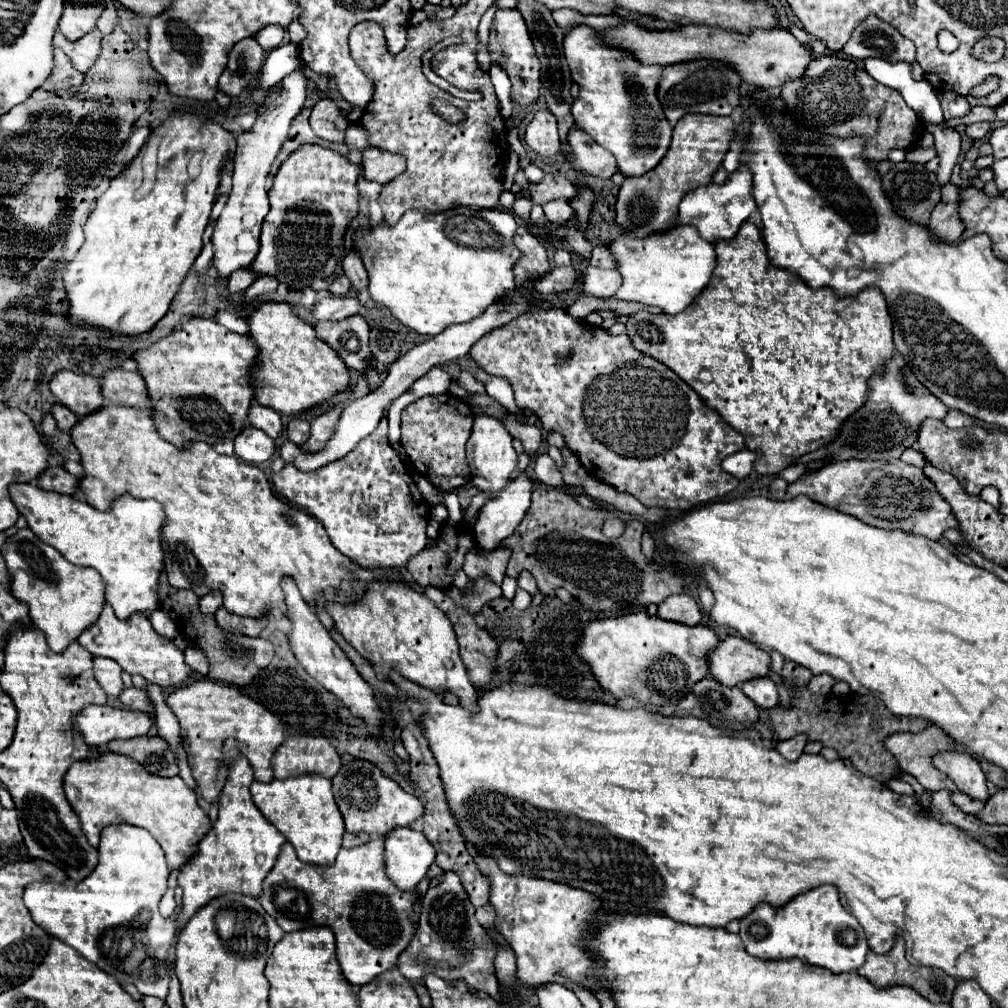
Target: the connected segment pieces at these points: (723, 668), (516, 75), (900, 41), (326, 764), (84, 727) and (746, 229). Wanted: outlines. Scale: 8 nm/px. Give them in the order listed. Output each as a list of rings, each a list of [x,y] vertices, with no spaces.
[[[732,634],[720,642],[720,646],[708,656],[708,664],[710,674],[724,686],[740,686],[742,682],[748,682],[752,678],[766,678],[770,674],[770,654],[738,634]]]
[[[496,10],[492,28],[490,28],[490,50],[492,60],[496,60],[508,72],[512,80],[512,100],[518,104],[528,104],[538,98],[540,88],[540,64],[536,60],[536,52],[532,48],[532,38],[524,24],[524,18],[518,10]]]
[[[868,16],[852,32],[852,38],[842,50],[856,60],[876,56],[888,62],[906,62],[906,64],[916,62],[916,48],[912,40],[904,38],[890,24],[878,20],[876,16]]]
[[[288,736],[282,746],[278,746],[278,752],[274,752],[272,756],[274,778],[280,780],[290,776],[302,776],[308,772],[332,778],[338,768],[340,756],[324,736]]]
[[[86,706],[76,716],[76,726],[90,746],[106,746],[116,738],[136,738],[148,734],[152,718],[146,712],[112,708],[112,706]]]
[[[746,220],[740,226],[738,234],[732,240],[718,240],[714,244],[714,250],[716,250],[716,268],[714,268],[714,274],[712,274],[714,278],[696,296],[692,306],[688,306],[684,312],[674,314],[674,316],[636,312],[636,314],[628,316],[626,332],[628,332],[636,350],[664,362],[682,380],[686,380],[710,408],[716,408],[720,412],[720,416],[744,436],[748,450],[762,452],[761,457],[754,462],[756,472],[760,472],[760,474],[778,474],[782,468],[786,468],[792,462],[792,458],[808,454],[808,452],[820,448],[822,444],[826,444],[828,440],[832,440],[832,436],[836,436],[842,420],[846,420],[848,414],[852,414],[854,410],[858,410],[866,402],[866,382],[868,382],[868,378],[876,370],[880,370],[882,368],[880,364],[884,364],[896,352],[894,342],[892,342],[892,318],[888,314],[888,306],[886,306],[886,300],[884,300],[884,294],[880,292],[880,288],[870,286],[870,288],[860,290],[856,296],[840,298],[840,296],[836,296],[836,292],[832,288],[810,288],[796,274],[792,274],[784,268],[772,266],[772,262],[768,260],[768,254],[766,254],[764,238],[762,238],[760,230],[750,220]]]

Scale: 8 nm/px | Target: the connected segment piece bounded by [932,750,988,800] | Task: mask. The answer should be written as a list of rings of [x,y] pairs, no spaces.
[[[938,752],[932,756],[932,764],[944,772],[960,792],[966,792],[972,798],[988,800],[986,776],[978,764],[978,758],[966,752]]]

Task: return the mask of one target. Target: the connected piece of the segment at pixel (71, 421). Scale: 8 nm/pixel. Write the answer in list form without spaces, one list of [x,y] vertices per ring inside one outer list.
[[[54,404],[52,410],[50,410],[50,414],[56,418],[56,424],[58,424],[58,428],[60,428],[62,432],[70,432],[70,428],[78,422],[76,414],[72,414],[72,412],[70,412],[68,408],[64,408],[62,404]]]

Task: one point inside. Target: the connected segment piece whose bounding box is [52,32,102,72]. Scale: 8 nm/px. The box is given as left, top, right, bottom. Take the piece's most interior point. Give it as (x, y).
(83, 52)

